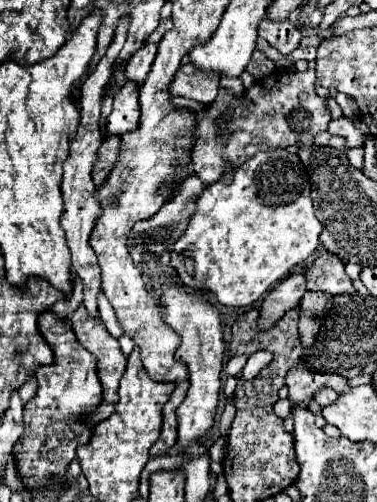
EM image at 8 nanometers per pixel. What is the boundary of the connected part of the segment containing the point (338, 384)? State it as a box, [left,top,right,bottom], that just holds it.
[285,363,353,407]

